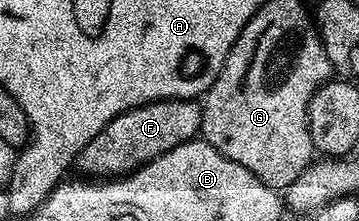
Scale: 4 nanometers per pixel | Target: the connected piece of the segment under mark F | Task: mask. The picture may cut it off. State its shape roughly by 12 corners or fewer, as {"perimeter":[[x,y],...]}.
{"perimeter":[[156,100],[107,122],[85,178],[128,176],[194,139],[201,105]]}

